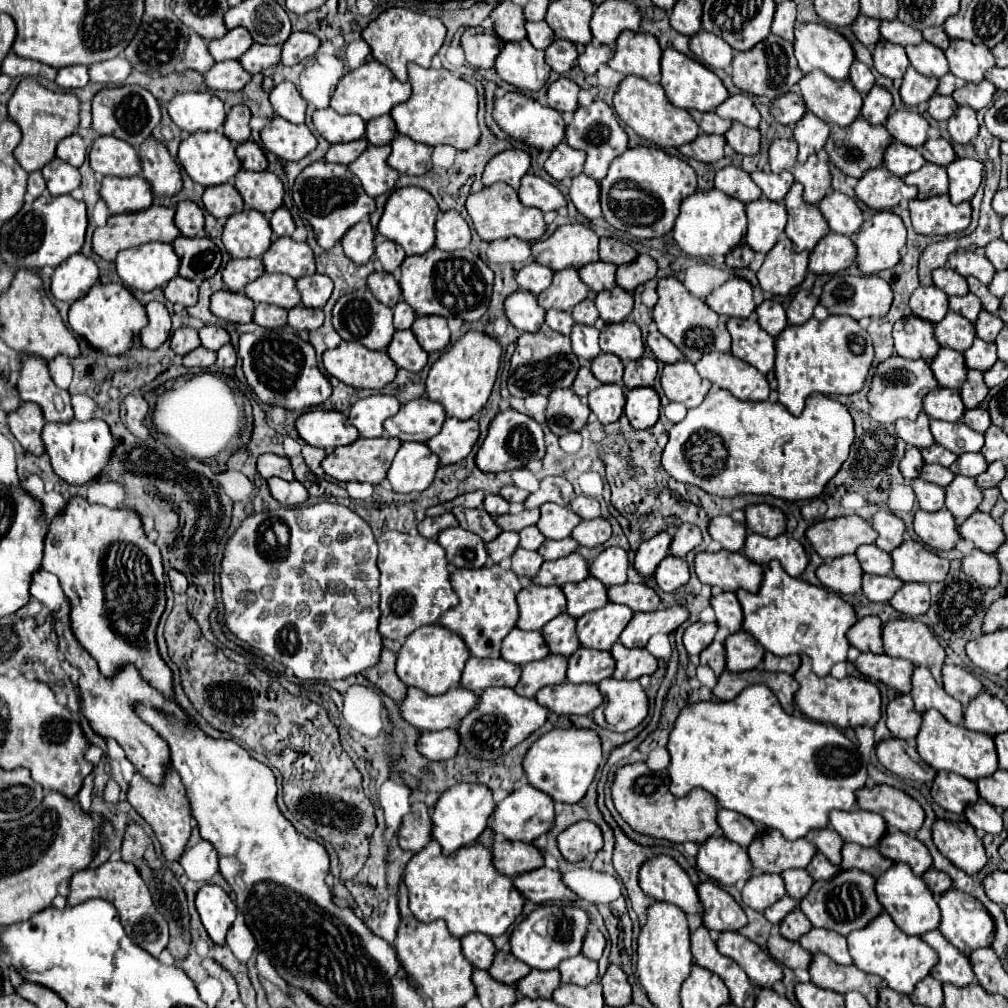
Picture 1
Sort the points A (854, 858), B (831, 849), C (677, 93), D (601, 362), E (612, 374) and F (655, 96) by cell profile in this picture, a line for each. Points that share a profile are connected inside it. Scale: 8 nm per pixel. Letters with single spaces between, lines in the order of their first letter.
A
B
C
D E
F

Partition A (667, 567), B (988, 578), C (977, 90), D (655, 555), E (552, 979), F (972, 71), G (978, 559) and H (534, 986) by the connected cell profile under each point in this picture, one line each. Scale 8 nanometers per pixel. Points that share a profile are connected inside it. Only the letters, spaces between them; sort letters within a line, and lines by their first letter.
A
B G
C
D
E H
F

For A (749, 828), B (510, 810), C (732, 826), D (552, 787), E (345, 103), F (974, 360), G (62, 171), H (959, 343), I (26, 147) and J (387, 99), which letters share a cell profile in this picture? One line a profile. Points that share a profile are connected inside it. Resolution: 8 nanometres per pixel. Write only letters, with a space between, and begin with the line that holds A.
A C
B
D
E J
F
G
H
I

